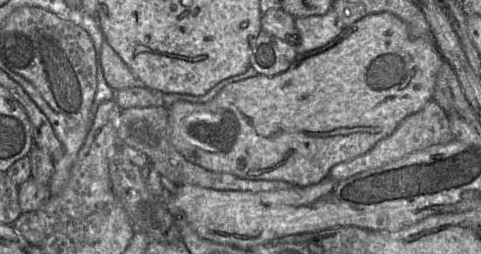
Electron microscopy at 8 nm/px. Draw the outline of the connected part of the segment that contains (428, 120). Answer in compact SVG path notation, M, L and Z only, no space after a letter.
M432 99L421 110L405 118L396 130L378 142L372 149L352 160L333 166L327 177L344 180L358 173L376 169L409 154L427 149L431 146L449 143L453 140L450 123L446 112Z

